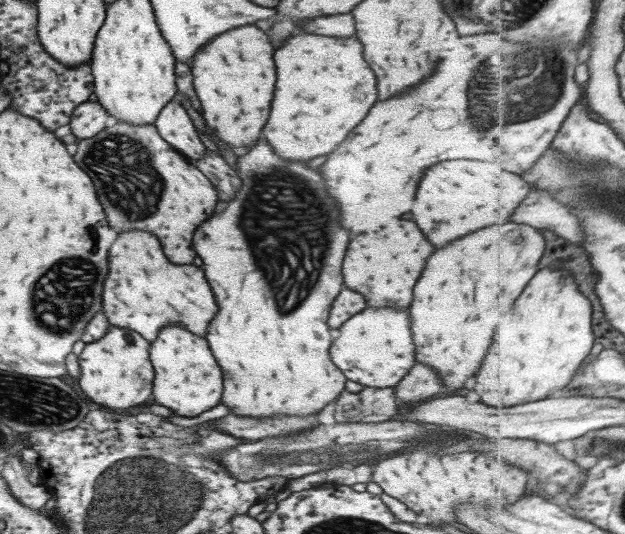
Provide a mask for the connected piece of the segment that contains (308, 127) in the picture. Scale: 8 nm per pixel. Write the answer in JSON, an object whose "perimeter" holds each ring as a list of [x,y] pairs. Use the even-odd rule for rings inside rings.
{"perimeter":[[[289,36],[273,52],[277,80],[269,118],[261,130],[271,148],[285,160],[311,160],[329,154],[375,104],[375,76],[361,58],[361,44],[351,38]]]}

